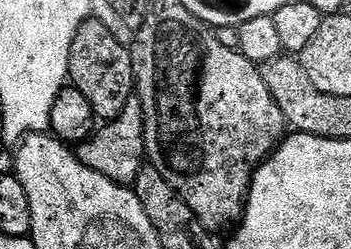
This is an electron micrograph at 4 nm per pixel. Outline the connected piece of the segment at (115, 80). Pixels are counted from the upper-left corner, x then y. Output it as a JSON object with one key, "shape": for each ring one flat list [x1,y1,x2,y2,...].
{"shape":[[89,19,73,39,69,55,69,81,77,91,81,91,81,95,85,95,85,99,89,99,89,107,93,107,100,122,117,119,117,115,125,111,125,103,129,103,129,99,137,93,130,48,119,41,105,23]]}

